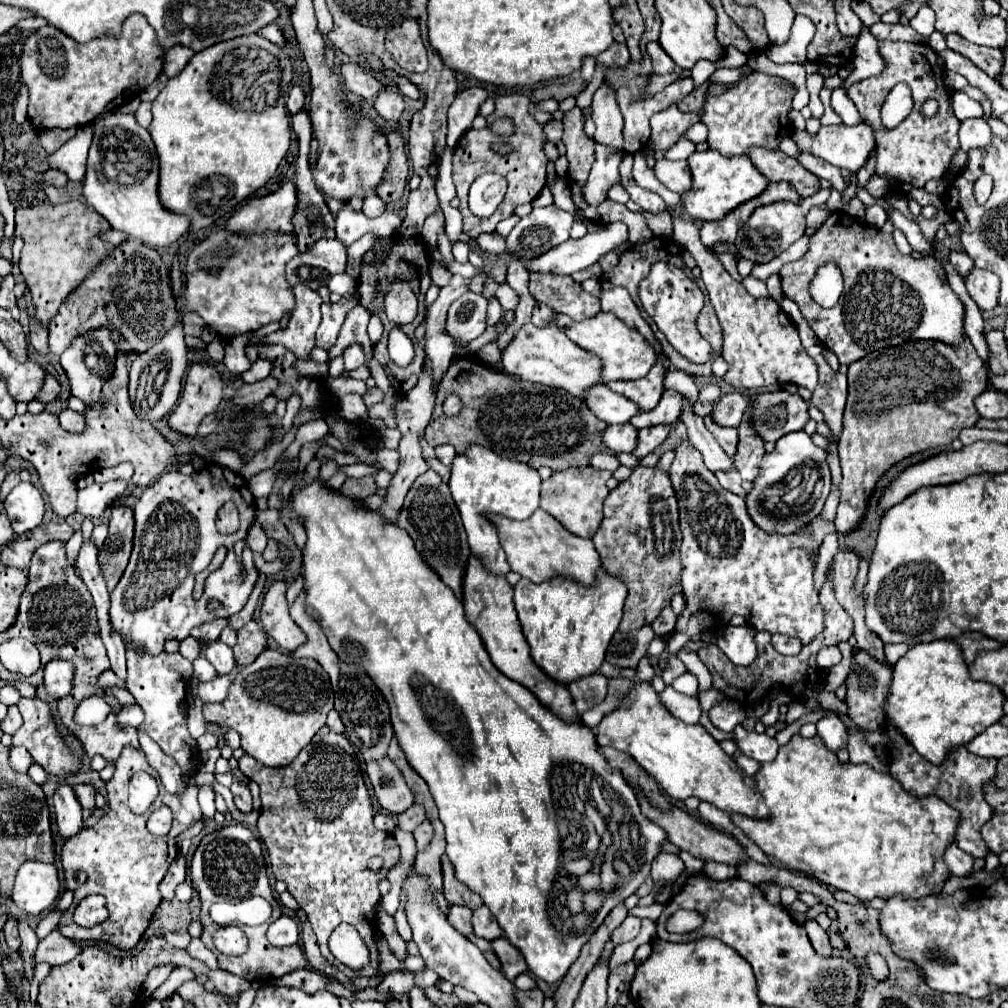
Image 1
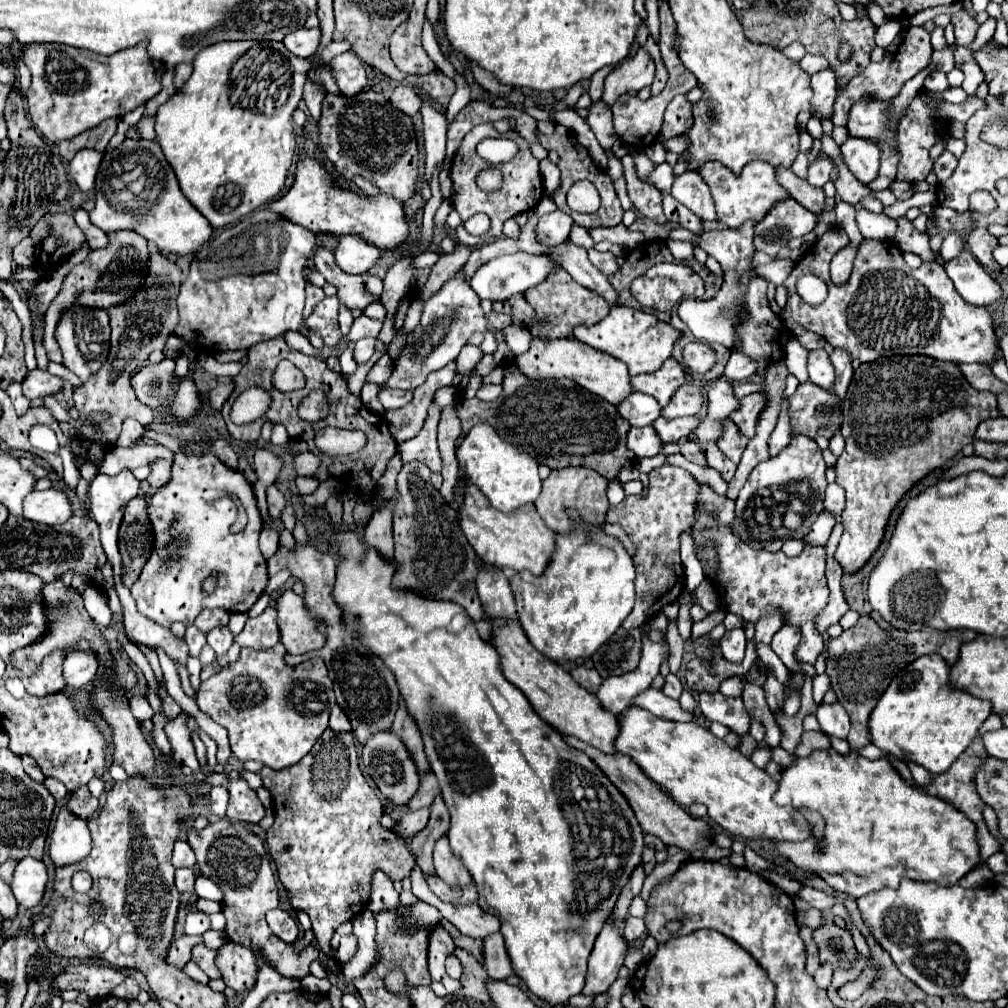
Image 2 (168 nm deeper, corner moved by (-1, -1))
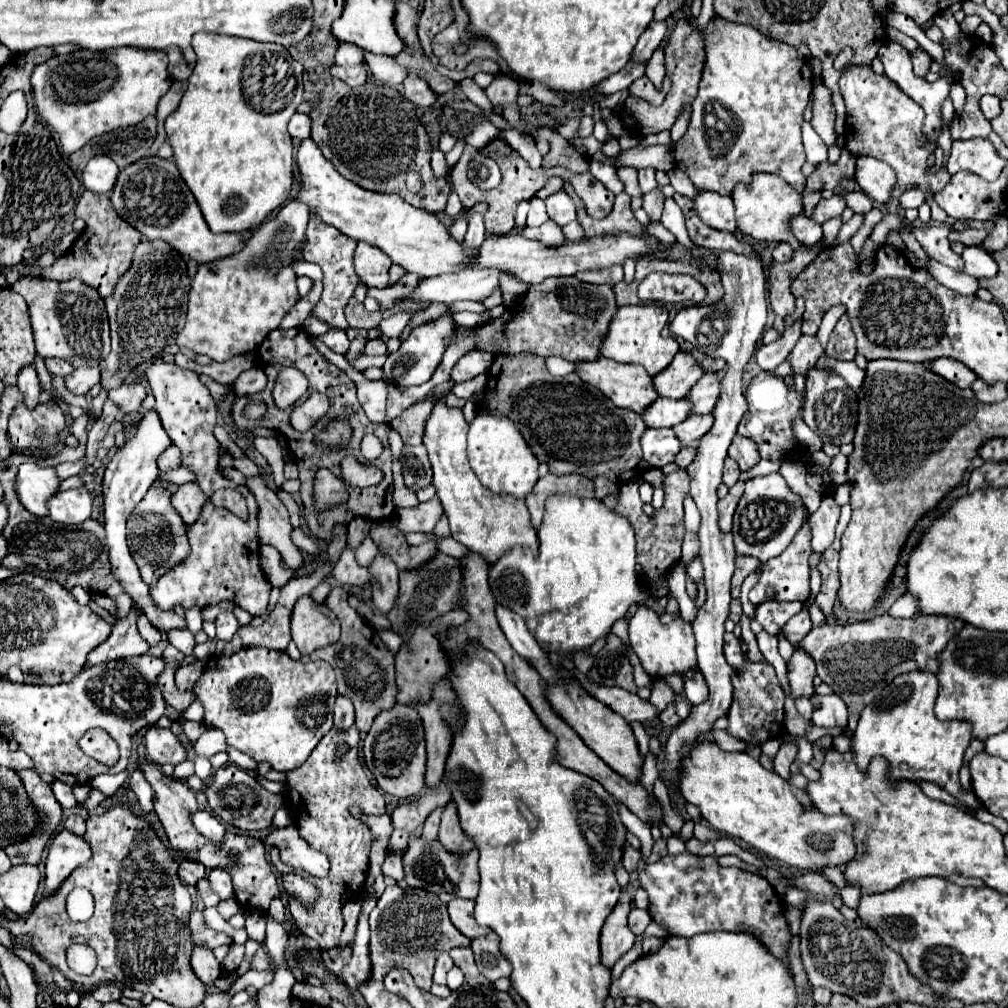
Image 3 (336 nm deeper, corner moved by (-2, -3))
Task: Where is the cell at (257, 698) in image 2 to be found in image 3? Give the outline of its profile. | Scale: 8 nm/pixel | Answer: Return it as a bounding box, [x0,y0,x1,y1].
[195,648,335,772]

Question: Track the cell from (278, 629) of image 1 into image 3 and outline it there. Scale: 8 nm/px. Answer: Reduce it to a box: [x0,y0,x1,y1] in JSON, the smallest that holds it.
[291,596,339,654]

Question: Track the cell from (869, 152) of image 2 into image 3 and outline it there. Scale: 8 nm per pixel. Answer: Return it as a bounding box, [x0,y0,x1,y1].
[855,156,895,204]

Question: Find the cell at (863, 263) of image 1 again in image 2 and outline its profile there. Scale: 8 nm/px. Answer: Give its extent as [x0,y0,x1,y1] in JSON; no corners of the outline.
[780,228,1002,366]

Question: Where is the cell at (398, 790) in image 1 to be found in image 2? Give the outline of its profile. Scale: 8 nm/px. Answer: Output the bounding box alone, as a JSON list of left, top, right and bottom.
[362,730,420,806]

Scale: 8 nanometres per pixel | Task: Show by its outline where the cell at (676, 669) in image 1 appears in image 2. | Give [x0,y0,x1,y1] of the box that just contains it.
[662,674,682,700]

